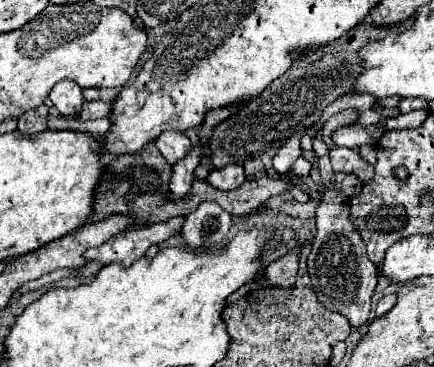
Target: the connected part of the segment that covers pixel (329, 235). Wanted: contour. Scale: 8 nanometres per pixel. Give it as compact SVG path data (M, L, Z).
M318 157L312 160L309 176L322 189L321 201L317 207L317 235L311 243L311 253L307 257L309 277L313 281L317 301L329 311L341 313L351 329L357 329L367 323L371 313L371 295L377 285L377 267L369 261L365 253L365 243L361 235L353 229L349 221L349 199L335 187L333 181L321 182L318 172Z

